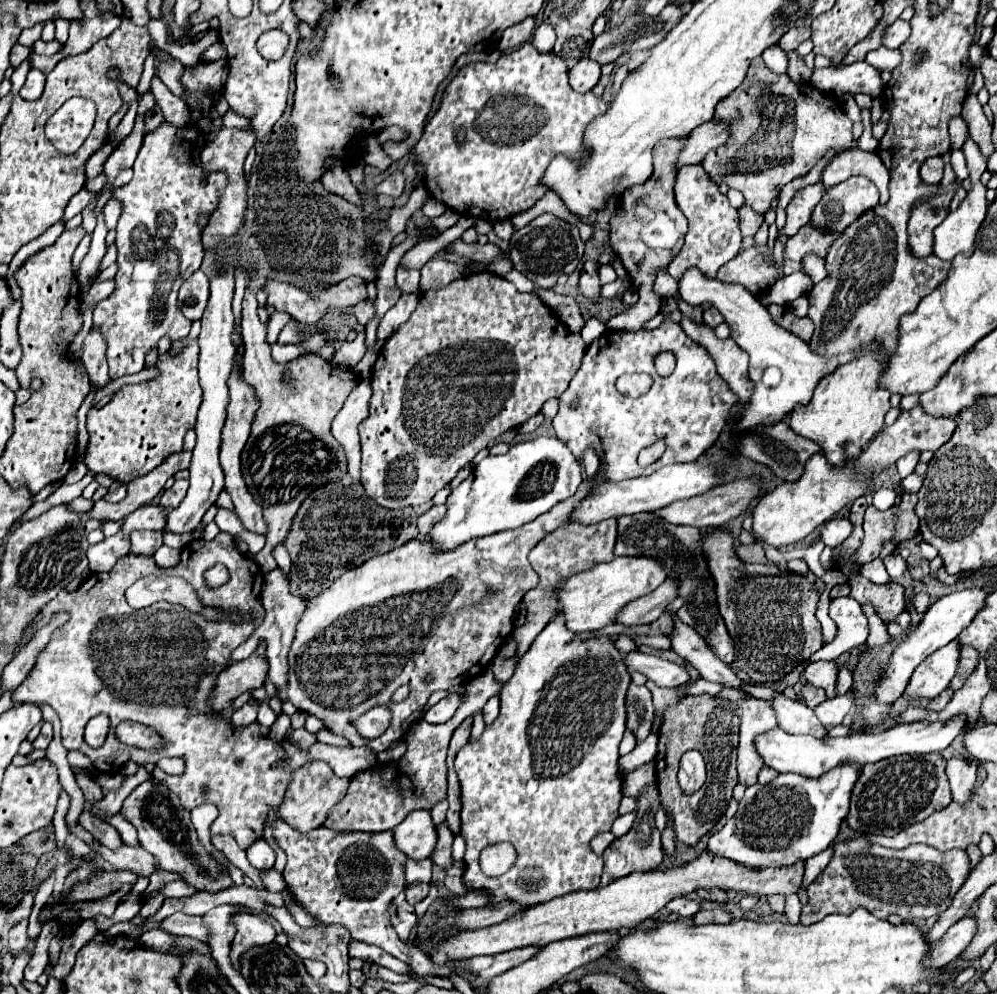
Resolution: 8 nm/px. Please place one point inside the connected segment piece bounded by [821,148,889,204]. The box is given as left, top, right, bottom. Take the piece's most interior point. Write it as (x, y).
(853, 161)

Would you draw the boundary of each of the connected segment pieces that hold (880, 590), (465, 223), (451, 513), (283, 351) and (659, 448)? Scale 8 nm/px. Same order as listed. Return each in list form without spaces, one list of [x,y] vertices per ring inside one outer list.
[[[855,574],[849,578],[851,596],[859,604],[871,604],[875,614],[885,623],[891,622],[905,610],[905,588],[901,584],[877,586],[871,580]]]
[[[462,217],[459,222],[430,240],[423,241],[409,250],[402,258],[400,266],[406,269],[420,270],[423,265],[433,257],[438,251],[451,242],[461,238],[462,234],[473,227],[476,218]]]
[[[539,436],[535,440],[513,444],[505,456],[487,456],[483,462],[479,462],[469,474],[469,478],[449,494],[447,516],[435,524],[435,528],[429,532],[429,538],[437,548],[451,550],[471,538],[489,536],[509,528],[519,528],[535,520],[539,514],[551,510],[557,502],[573,496],[581,480],[583,480],[581,462],[575,460],[575,456],[571,456],[567,444],[563,444],[563,440],[559,440],[557,436]]]
[[[273,344],[271,346],[271,356],[277,364],[285,364],[289,360],[293,360],[293,356],[299,356],[299,348],[297,346],[281,346],[281,344]]]
[[[657,440],[655,444],[643,448],[643,452],[639,452],[639,466],[647,466],[651,462],[655,462],[657,458],[661,458],[661,454],[665,452],[665,442]]]

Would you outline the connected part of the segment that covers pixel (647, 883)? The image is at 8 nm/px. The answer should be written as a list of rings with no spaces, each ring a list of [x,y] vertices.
[[[703,850],[695,860],[667,870],[655,872],[635,872],[625,876],[623,880],[615,880],[605,888],[595,888],[591,892],[571,892],[567,896],[559,896],[547,904],[537,904],[523,912],[521,916],[509,918],[501,924],[479,928],[479,930],[463,930],[439,944],[439,948],[429,950],[429,958],[435,964],[444,965],[447,960],[473,958],[481,954],[499,954],[521,946],[545,946],[555,940],[563,940],[569,936],[581,936],[589,932],[607,932],[607,930],[631,930],[639,922],[655,916],[669,900],[687,896],[701,888],[721,888],[735,890],[741,894],[757,894],[757,896],[773,896],[773,894],[793,894],[801,886],[805,870],[805,860],[799,864],[791,864],[787,868],[743,868],[733,860],[723,860],[721,856],[711,856],[711,852]]]

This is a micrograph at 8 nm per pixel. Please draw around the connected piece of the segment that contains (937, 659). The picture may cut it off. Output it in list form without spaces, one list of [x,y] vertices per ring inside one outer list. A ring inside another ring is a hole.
[[[953,640],[951,644],[935,650],[929,656],[929,660],[923,660],[923,664],[915,668],[905,694],[911,698],[939,696],[949,686],[951,678],[955,676],[959,668],[959,656],[961,656],[959,640]]]

